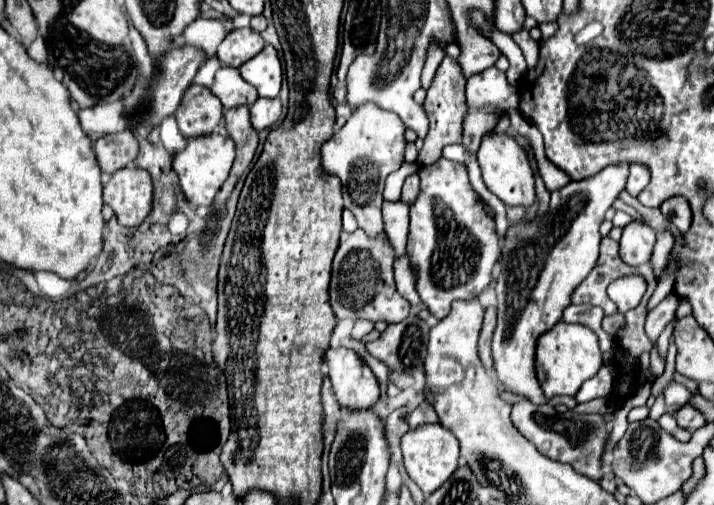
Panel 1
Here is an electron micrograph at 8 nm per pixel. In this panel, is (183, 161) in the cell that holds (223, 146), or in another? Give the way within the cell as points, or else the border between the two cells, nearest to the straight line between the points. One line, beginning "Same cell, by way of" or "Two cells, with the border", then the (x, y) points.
Same cell, by way of (205, 165)

